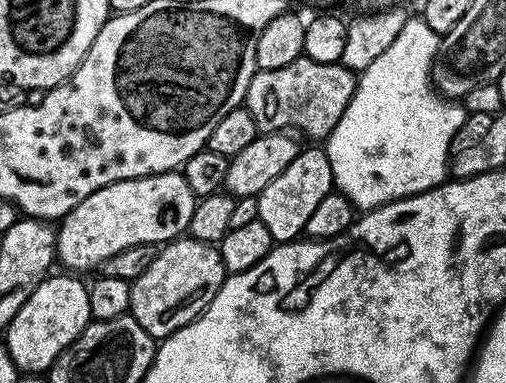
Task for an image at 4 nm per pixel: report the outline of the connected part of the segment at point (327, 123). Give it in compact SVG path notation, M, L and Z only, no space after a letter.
M304 55L285 63L285 67L256 72L247 88L245 108L253 115L260 134L294 131L325 139L345 115L345 107L355 94L356 80L356 74L338 61L317 63Z

